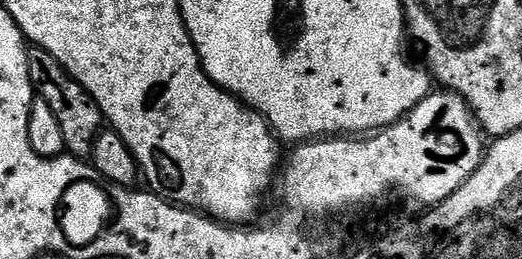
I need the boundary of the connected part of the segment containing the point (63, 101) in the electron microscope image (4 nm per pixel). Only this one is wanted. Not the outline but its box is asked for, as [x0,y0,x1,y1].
[27,46,105,157]

